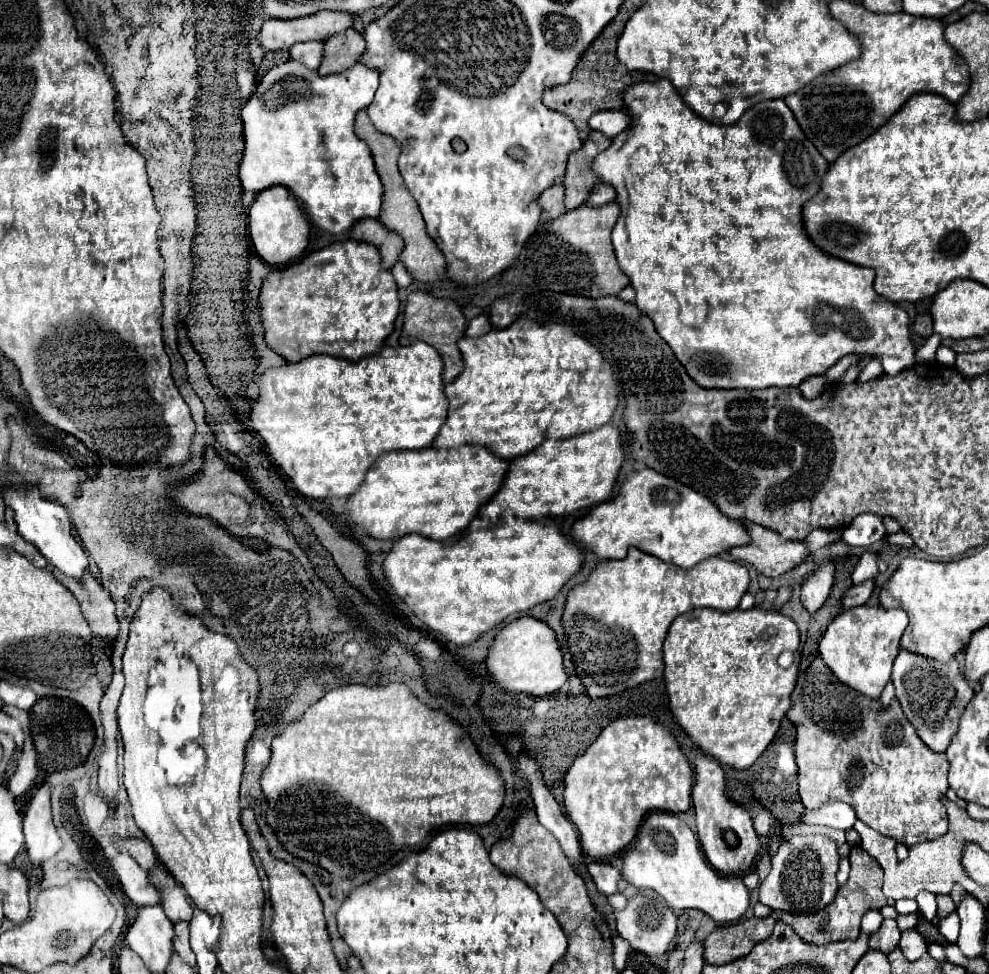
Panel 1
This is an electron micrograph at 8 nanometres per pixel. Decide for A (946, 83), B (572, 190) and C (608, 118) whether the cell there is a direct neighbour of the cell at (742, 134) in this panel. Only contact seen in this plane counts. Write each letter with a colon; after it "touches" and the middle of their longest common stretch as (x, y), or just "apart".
A: touches (803, 131)
B: touches (594, 159)
C: touches (627, 123)

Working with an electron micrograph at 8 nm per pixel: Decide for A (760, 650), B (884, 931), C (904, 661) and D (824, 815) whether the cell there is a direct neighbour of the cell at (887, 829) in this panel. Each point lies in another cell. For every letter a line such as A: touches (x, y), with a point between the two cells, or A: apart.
A: touches (790, 695)
B: apart
C: touches (915, 728)
D: touches (836, 801)

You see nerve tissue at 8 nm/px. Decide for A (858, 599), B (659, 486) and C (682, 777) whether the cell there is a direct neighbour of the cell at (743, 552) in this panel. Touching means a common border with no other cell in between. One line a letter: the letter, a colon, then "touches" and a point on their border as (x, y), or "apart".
A: apart
B: touches (741, 544)
C: apart

